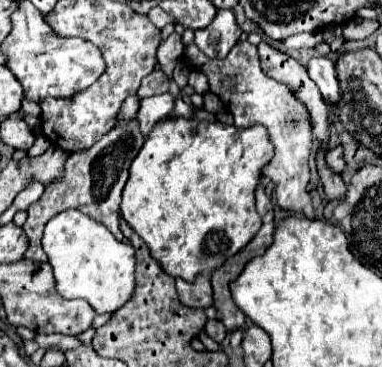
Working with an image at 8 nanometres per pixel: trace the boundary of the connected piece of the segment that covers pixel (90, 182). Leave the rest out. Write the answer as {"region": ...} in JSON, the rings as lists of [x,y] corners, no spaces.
{"region":[[[119,122],[115,124],[115,128],[111,128],[97,144],[93,144],[91,148],[83,150],[83,152],[75,152],[67,158],[65,162],[65,174],[63,178],[51,182],[49,186],[45,186],[43,196],[29,206],[29,218],[23,226],[27,238],[29,238],[29,250],[25,252],[27,258],[31,260],[39,260],[39,262],[47,262],[47,256],[39,244],[41,234],[43,234],[43,226],[59,212],[67,210],[67,208],[75,208],[81,210],[83,214],[87,214],[89,218],[101,222],[103,226],[107,226],[111,230],[111,234],[115,238],[123,238],[121,230],[119,230],[119,204],[121,204],[121,192],[123,186],[127,182],[127,172],[129,166],[133,162],[133,158],[137,156],[139,148],[143,146],[145,138],[141,138],[139,126],[137,122]]]}

